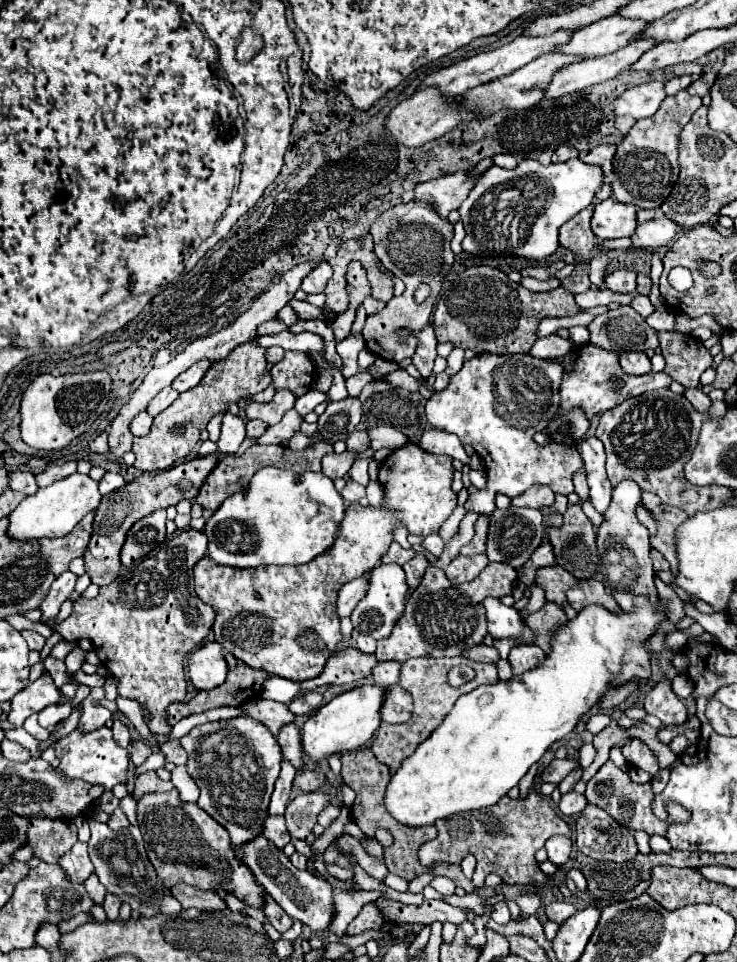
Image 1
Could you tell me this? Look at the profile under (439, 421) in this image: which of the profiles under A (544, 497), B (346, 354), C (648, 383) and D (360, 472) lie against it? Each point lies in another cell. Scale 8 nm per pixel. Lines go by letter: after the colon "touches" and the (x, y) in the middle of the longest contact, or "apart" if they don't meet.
A: touches (529, 488)
B: apart
C: touches (558, 390)
D: apart

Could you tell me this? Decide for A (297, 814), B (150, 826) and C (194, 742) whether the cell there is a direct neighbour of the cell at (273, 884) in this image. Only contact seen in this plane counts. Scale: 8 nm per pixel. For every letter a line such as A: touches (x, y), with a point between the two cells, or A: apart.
A: apart
B: touches (253, 875)
C: touches (246, 843)

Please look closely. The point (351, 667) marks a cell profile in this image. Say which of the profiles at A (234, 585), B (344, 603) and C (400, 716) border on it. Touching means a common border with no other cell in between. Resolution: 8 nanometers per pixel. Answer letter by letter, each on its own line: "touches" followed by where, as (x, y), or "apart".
A: touches (323, 668)
B: apart
C: apart

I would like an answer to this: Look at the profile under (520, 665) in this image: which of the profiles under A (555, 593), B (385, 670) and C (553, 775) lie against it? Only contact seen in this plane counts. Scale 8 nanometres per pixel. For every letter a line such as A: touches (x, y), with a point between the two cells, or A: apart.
A: apart
B: apart
C: apart

